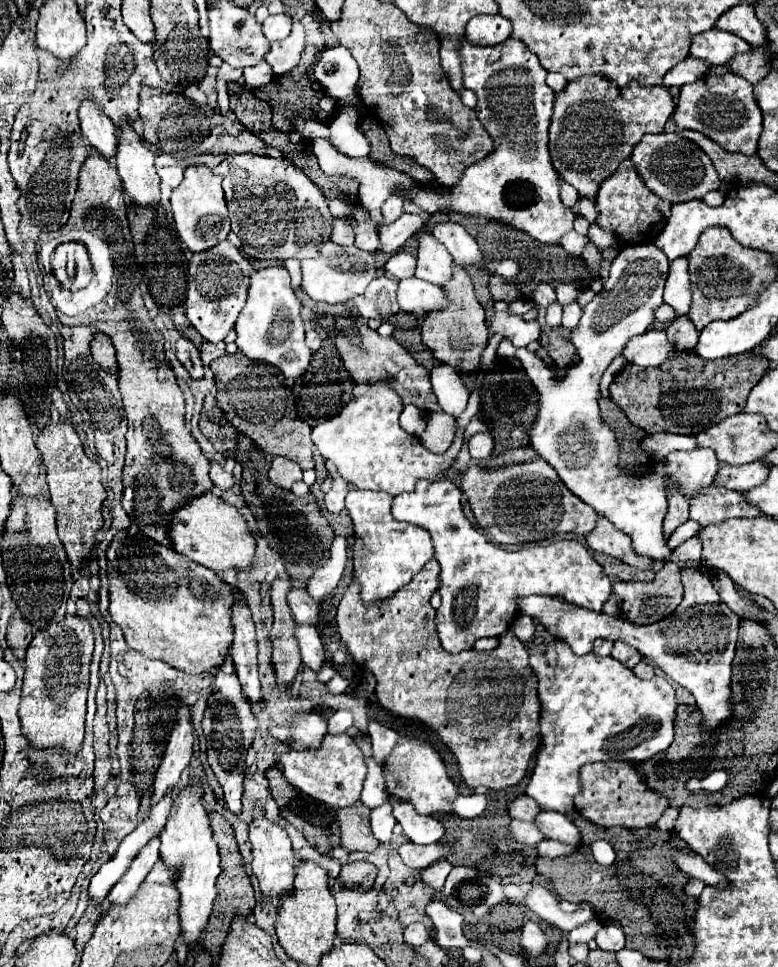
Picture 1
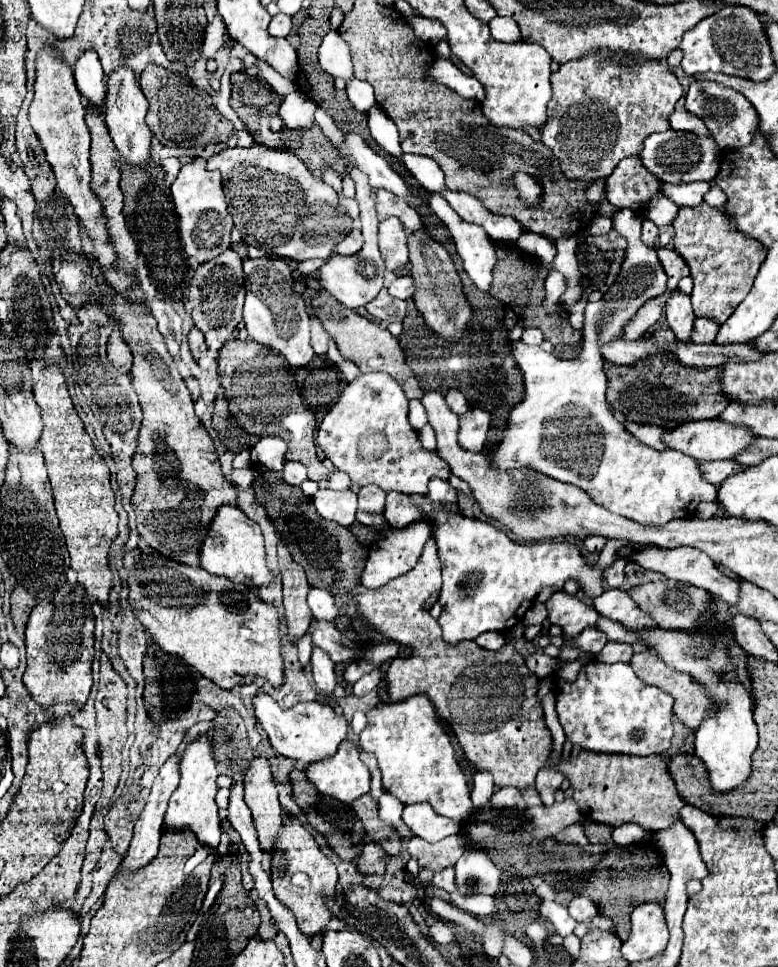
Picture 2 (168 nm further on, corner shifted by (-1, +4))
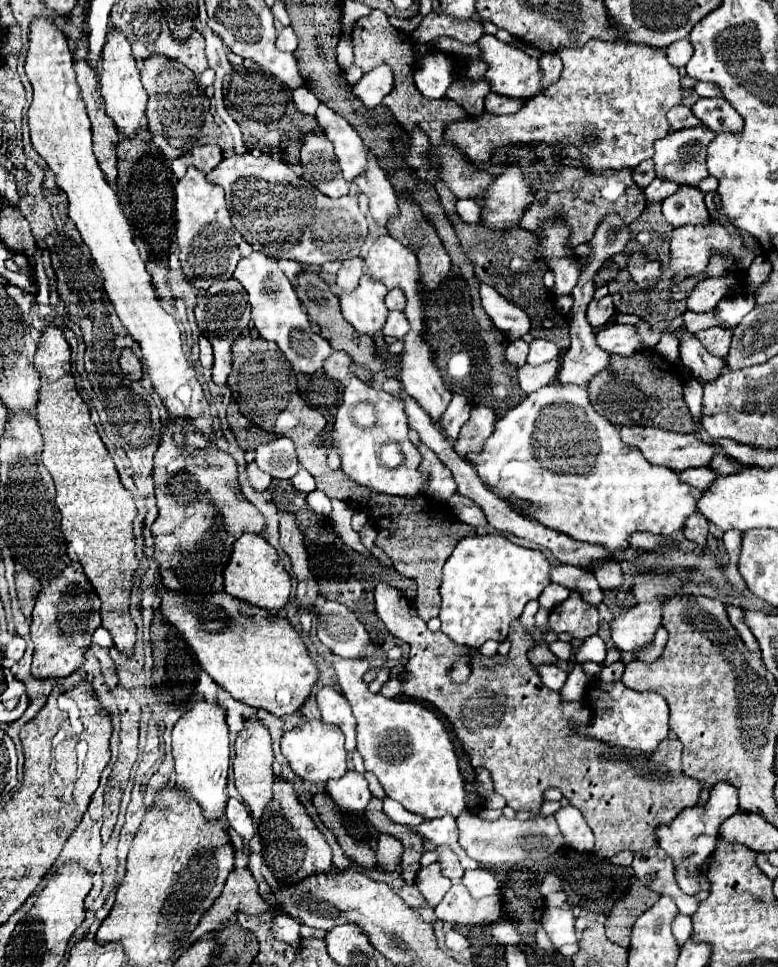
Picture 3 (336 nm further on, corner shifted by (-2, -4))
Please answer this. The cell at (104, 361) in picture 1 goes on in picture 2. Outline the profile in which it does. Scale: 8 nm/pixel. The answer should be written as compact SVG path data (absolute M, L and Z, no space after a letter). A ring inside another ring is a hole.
M114 331L108 339L108 359L120 373L130 373L132 367L132 353L130 347L124 343L120 331Z

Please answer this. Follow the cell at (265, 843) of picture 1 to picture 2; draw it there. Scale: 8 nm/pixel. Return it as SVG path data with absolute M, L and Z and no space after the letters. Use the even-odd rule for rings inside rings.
M266 755L254 757L248 771L244 773L244 799L252 811L254 827L258 831L260 847L272 855L280 829L284 827L284 815L278 803L276 785L266 761Z

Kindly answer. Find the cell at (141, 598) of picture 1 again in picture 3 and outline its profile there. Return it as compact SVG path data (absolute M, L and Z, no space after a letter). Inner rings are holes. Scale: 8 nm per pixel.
M175 591L163 593L161 611L191 645L213 681L249 707L273 715L297 713L319 681L319 667L309 657L299 631L279 615L241 603L227 593L193 599L193 595L177 595Z

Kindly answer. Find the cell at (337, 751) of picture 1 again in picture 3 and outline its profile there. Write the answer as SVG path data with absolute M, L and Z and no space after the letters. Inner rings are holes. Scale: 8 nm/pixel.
M347 771L345 777L329 781L327 791L329 795L333 795L333 801L339 807L345 807L347 811L357 811L357 813L363 813L369 799L373 797L365 777L359 775L357 771Z

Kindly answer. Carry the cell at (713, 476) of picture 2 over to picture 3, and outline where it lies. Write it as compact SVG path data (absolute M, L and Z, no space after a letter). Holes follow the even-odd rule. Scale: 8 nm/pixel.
M701 467L701 469L685 469L679 473L679 479L683 483L693 485L699 491L705 491L705 487L709 487L709 483L713 483L717 477L715 471L709 471L709 467Z

